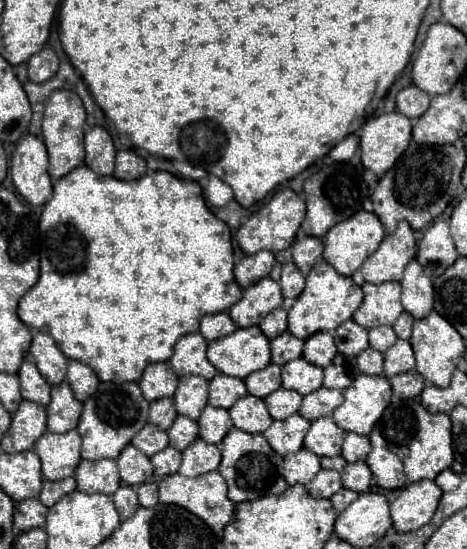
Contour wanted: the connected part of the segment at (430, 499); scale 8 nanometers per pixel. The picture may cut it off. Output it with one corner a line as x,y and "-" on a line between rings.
422,478
406,486
404,492
390,504
394,528
398,532
412,532
422,528
434,516
440,496
442,488
430,478

